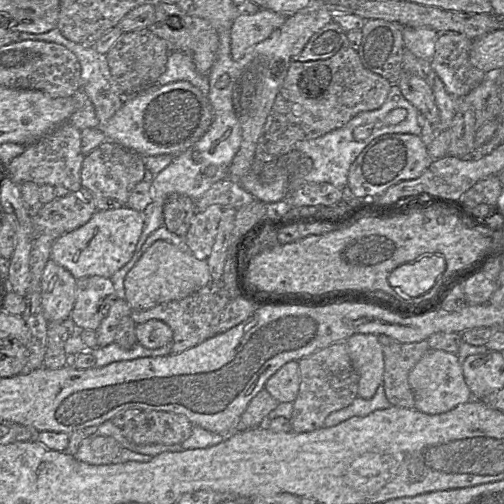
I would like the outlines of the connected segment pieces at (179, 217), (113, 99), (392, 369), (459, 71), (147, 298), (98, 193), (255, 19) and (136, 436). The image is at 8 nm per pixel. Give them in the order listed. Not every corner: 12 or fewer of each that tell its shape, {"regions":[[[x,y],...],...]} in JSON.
{"regions":[[[170,194],[163,226],[184,237],[196,214],[194,201]],[[57,27],[19,41],[58,43],[76,55],[81,89],[101,126],[122,107],[106,55],[68,40]],[[378,335],[383,385],[393,406],[414,408],[408,376],[430,349]],[[438,34],[431,65],[455,98],[485,78],[473,40]],[[158,240],[124,279],[132,310],[211,281],[206,260]],[[111,140],[85,155],[81,184],[98,211],[126,206],[142,156]],[[261,8],[240,13],[231,28],[239,60],[287,17]],[[141,411],[122,427],[138,445],[172,445],[193,426],[183,414]]]}

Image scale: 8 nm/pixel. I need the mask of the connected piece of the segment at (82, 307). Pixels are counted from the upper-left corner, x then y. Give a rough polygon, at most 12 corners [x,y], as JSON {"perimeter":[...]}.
{"perimeter":[[110,278],[78,279],[70,314],[96,331],[116,299]]}

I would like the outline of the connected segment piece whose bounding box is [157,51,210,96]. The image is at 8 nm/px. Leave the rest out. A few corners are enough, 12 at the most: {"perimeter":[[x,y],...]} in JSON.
{"perimeter":[[172,51],[157,84],[188,81],[208,96],[208,76],[191,55]]}

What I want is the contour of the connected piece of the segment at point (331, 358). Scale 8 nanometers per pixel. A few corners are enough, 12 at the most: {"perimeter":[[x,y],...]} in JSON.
{"perimeter":[[345,342],[299,360],[293,432],[323,427],[358,397]]}

